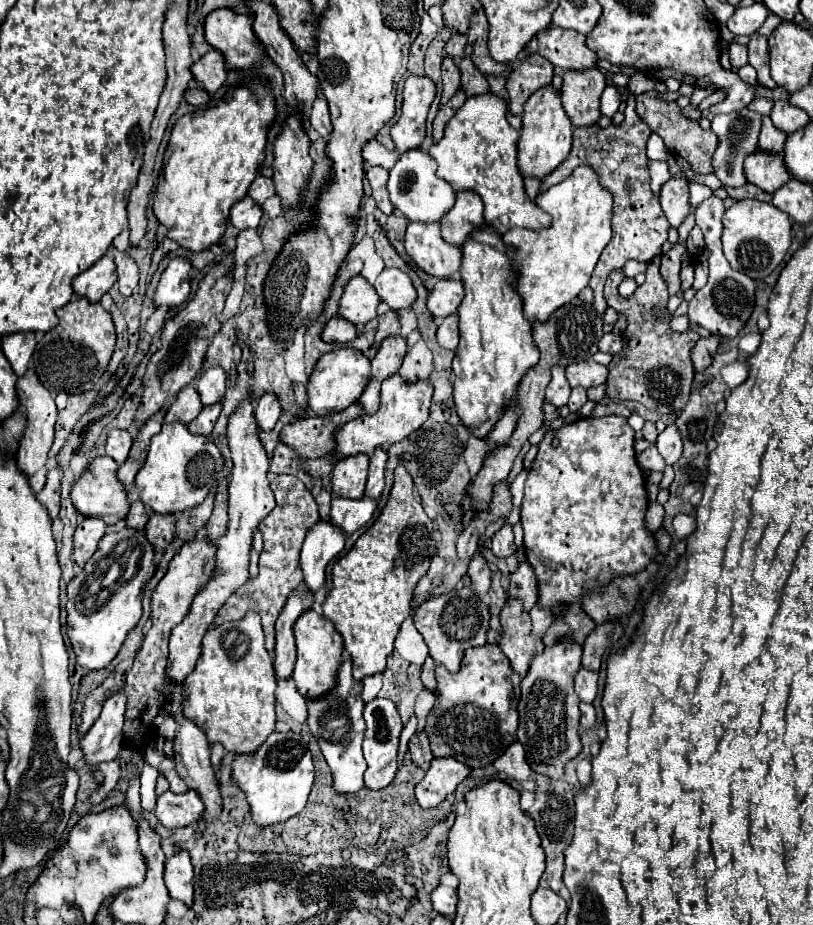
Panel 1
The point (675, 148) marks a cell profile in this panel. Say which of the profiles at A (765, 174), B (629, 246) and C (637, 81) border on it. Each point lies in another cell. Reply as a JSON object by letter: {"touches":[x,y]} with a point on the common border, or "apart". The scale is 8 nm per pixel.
{"A":"apart","B":{"touches":[639,116]},"C":{"touches":[644,92]}}

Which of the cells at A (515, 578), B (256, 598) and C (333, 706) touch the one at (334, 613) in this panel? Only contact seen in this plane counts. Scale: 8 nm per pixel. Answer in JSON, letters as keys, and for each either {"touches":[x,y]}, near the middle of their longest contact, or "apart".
{"A":"apart","B":"apart","C":{"touches":[352,673]}}

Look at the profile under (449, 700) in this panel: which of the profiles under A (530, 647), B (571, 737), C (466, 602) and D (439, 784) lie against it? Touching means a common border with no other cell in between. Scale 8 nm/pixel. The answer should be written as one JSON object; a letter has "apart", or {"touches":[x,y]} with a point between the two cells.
{"A":{"touches":[506,657]},"B":{"touches":[518,719]},"C":{"touches":[461,659]},"D":{"touches":[455,760]}}

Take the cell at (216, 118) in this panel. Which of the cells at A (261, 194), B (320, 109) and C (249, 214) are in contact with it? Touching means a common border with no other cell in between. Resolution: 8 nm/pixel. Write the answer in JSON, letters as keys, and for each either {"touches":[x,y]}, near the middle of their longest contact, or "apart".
{"A":{"touches":[250,184]},"B":"apart","C":{"touches":[233,206]}}

